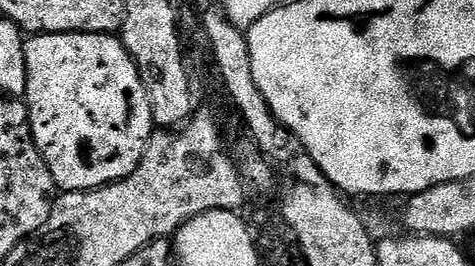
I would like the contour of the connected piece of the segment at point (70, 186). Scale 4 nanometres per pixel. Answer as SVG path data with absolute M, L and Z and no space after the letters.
M45 32L35 34L27 40L25 46L25 66L27 67L25 103L27 113L31 115L31 133L35 139L37 150L43 155L53 174L56 189L63 192L88 192L94 188L104 188L107 184L124 180L129 174L133 174L133 170L137 170L137 166L145 154L145 146L149 142L151 133L156 131L157 125L147 88L139 76L139 67L135 65L135 60L118 35L105 32Z

